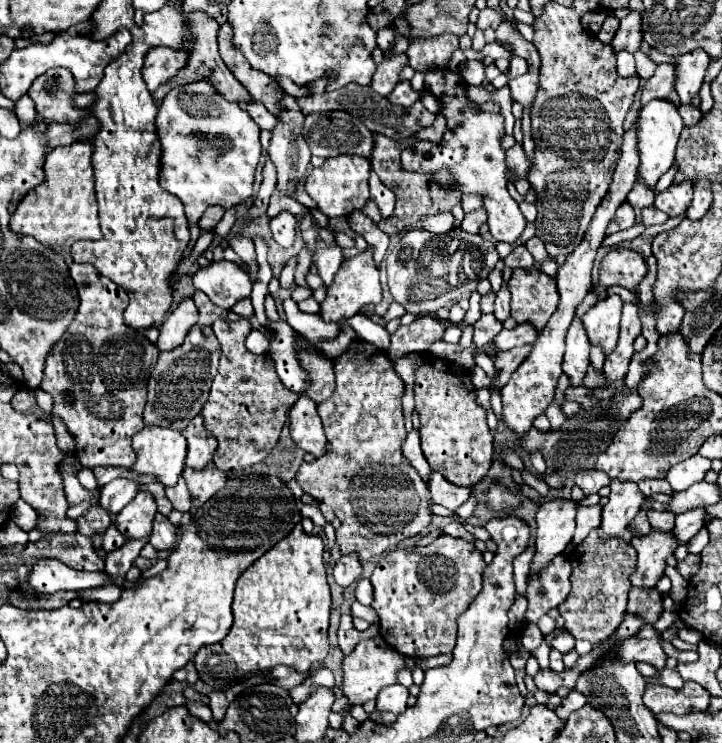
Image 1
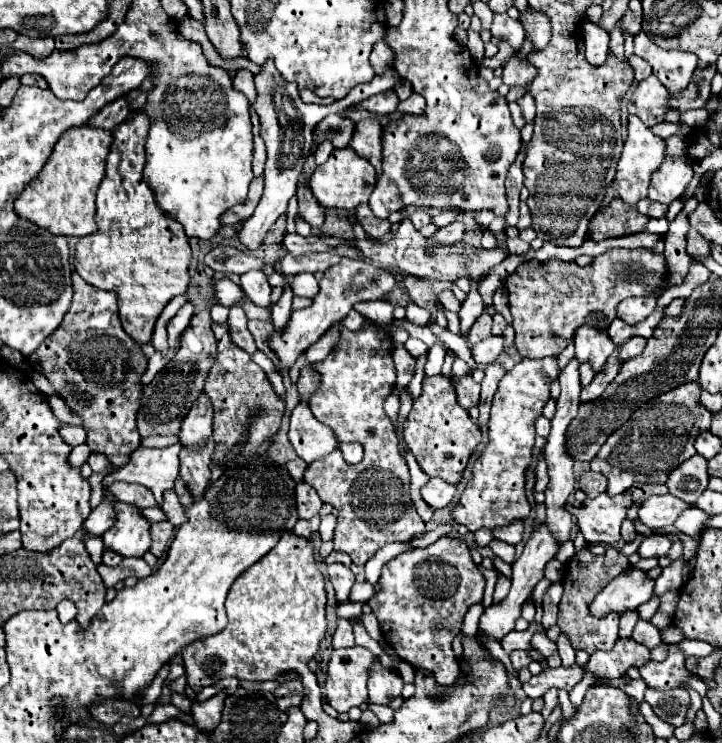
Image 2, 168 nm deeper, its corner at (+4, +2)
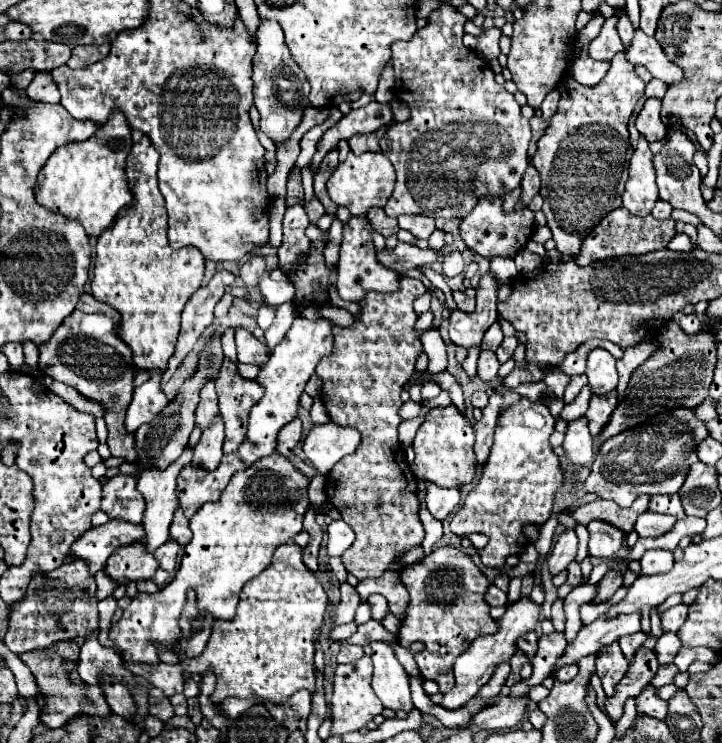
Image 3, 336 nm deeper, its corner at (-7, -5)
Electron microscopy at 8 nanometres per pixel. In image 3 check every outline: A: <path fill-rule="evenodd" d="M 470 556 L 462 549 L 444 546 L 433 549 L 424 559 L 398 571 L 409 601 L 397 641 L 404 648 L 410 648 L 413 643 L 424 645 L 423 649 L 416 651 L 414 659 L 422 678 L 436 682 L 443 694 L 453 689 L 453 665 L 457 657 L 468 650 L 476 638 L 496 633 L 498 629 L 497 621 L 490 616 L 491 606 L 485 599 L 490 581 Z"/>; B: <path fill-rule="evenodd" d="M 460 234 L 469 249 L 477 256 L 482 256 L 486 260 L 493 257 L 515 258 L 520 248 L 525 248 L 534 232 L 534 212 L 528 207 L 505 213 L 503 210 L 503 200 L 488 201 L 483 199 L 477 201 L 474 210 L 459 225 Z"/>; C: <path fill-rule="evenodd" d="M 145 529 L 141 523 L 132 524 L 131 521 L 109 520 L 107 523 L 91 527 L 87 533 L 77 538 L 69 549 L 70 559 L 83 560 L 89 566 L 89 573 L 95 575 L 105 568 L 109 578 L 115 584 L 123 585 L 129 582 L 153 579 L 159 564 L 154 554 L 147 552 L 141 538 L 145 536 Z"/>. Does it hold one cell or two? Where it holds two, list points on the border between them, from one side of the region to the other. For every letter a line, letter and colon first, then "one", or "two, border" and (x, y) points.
A: one
B: one
C: two, border (140, 541), (136, 540), (133, 543), (118, 547), (107, 558), (104, 564), (105, 567)

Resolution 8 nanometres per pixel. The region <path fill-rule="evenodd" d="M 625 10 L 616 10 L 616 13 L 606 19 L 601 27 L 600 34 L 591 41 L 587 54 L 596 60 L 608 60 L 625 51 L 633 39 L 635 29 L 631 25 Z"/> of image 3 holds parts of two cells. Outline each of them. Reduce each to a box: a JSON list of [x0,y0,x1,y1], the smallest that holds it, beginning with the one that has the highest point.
[[587,10,625,60],[617,13,635,48]]

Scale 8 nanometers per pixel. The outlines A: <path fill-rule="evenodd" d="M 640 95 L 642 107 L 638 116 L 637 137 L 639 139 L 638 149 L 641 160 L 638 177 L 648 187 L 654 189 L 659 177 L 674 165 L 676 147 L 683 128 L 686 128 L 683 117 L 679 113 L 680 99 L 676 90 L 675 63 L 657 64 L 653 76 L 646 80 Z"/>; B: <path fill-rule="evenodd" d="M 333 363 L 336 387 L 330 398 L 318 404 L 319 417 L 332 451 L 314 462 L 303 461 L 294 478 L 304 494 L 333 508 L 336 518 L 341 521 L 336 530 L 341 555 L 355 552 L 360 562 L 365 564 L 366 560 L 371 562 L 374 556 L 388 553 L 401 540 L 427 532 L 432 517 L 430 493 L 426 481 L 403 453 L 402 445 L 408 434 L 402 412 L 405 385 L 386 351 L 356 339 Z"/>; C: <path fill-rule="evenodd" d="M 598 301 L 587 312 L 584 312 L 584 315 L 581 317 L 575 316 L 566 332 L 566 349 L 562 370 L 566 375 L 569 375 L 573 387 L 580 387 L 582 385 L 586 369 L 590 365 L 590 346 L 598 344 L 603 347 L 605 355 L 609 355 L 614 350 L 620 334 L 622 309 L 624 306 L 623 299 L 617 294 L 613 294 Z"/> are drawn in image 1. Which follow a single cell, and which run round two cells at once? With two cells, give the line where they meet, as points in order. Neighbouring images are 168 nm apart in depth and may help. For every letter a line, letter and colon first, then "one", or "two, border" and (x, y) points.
A: two, border (642, 105), (653, 98), (665, 98), (678, 105)
B: one
C: two, border (581, 317), (581, 323), (587, 332), (588, 339), (592, 343)

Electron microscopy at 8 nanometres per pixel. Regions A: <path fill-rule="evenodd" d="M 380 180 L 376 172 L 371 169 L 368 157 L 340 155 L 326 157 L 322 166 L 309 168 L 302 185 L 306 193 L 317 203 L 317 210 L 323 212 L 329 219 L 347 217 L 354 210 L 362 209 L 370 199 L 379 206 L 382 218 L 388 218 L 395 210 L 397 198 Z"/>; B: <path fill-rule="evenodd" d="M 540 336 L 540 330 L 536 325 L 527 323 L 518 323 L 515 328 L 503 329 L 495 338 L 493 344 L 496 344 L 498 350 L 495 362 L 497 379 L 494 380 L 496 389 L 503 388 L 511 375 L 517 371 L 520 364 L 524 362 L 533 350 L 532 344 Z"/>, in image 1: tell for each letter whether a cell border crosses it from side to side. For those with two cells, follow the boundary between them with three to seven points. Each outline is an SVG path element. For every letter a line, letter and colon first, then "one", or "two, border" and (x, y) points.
A: two, border (370, 168), (367, 181), (370, 198)
B: two, border (531, 345), (527, 343), (498, 352)

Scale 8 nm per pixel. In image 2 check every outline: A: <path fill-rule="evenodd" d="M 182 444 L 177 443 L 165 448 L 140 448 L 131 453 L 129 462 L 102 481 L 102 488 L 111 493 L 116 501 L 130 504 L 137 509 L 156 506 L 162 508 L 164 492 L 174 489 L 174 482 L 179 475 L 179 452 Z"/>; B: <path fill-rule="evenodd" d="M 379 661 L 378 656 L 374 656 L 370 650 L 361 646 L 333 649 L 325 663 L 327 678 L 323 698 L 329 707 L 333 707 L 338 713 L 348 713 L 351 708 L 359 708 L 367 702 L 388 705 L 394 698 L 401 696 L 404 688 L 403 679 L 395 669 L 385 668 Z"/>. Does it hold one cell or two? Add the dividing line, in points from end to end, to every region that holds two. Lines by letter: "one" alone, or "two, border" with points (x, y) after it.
A: two, border (104, 489), (115, 480), (137, 483), (149, 490), (155, 504)
B: two, border (374, 656), (368, 668), (366, 682), (369, 702)

